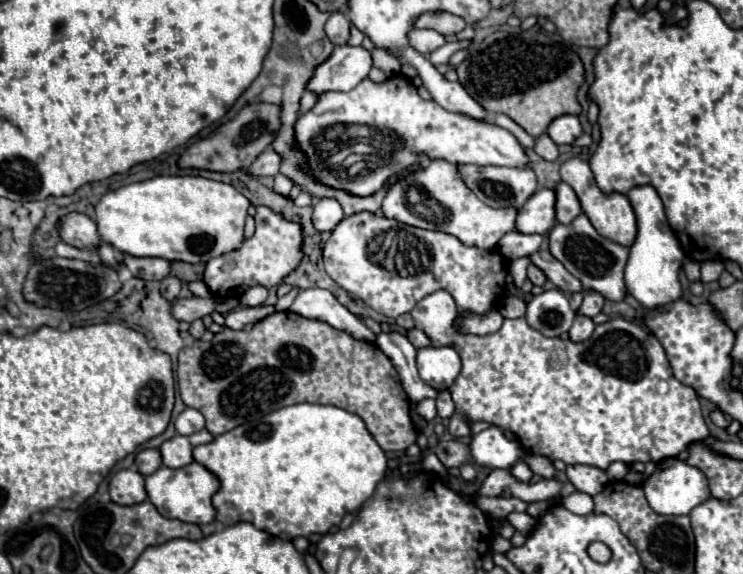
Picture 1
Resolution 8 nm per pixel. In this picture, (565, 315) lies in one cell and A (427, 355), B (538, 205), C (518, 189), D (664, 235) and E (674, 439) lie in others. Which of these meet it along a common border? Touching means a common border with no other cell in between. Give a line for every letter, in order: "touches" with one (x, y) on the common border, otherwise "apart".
A: apart
B: apart
C: apart
D: apart
E: touches (537, 330)

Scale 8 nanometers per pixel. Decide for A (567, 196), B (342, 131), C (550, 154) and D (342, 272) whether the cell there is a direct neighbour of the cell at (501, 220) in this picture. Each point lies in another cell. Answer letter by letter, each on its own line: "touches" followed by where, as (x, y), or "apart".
A: apart
B: touches (444, 160)
C: apart
D: touches (438, 231)

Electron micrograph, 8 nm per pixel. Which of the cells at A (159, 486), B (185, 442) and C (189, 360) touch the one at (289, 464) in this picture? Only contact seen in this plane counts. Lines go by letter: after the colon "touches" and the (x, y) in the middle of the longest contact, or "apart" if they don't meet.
A: touches (217, 488)
B: touches (200, 445)
C: touches (311, 403)

